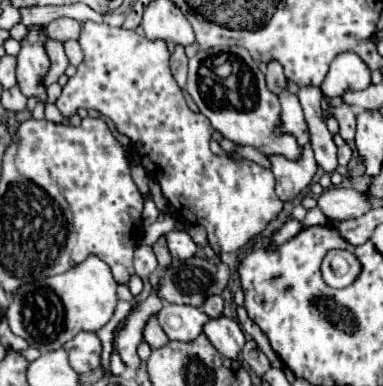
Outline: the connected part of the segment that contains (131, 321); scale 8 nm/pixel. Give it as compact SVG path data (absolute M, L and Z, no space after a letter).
M152 290L152 294L124 318L124 326L118 330L116 346L120 356L128 358L128 367L139 368L141 359L136 350L144 342L144 328L148 320L158 314L160 306L162 306L162 300L156 298L156 292Z

